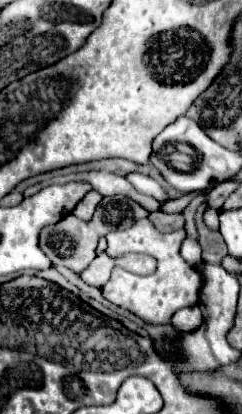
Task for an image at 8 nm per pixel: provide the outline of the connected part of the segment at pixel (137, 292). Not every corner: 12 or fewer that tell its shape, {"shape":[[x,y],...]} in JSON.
{"shape":[[148,218],[106,236],[116,258],[158,260],[150,276],[114,268],[108,302],[148,324],[198,304],[202,274],[180,256],[184,230]]}

